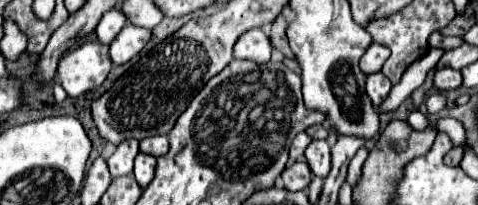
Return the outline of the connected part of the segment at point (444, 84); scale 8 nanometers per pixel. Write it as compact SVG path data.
M437 69L435 77L433 77L433 85L441 91L451 91L451 89L459 89L461 85L461 73L455 69Z

